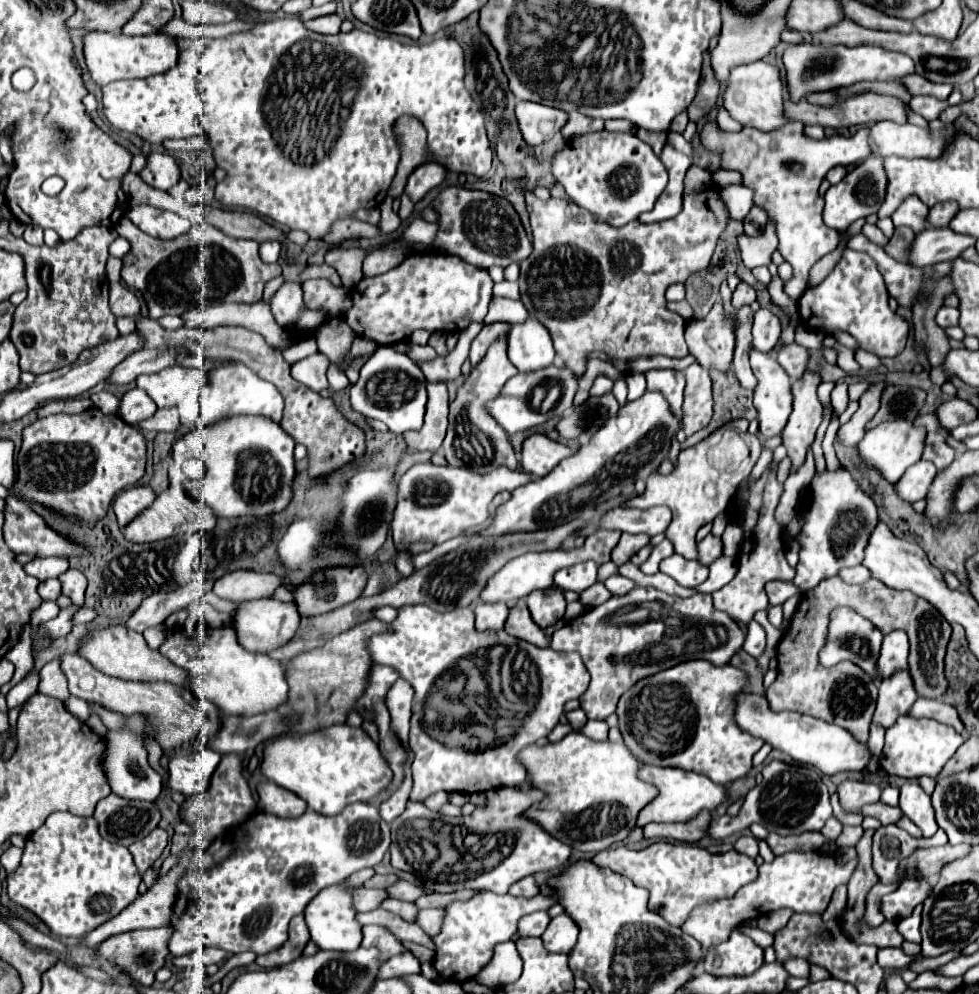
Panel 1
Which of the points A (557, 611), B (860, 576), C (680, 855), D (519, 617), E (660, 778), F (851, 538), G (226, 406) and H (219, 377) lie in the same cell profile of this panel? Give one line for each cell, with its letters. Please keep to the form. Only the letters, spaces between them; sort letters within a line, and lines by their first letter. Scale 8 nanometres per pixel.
A
B
C
D
E
F
G H

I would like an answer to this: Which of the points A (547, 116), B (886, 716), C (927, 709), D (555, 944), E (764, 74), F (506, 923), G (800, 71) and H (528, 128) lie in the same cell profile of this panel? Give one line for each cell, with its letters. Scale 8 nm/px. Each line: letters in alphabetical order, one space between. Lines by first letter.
A H
B
C
D
E
F
G

